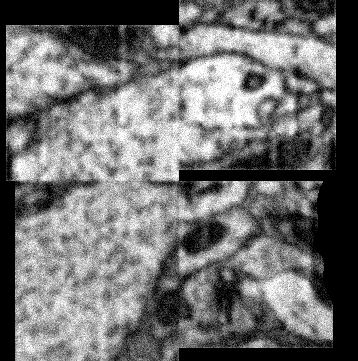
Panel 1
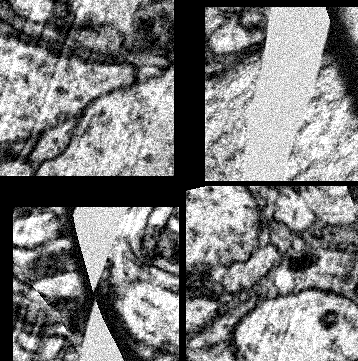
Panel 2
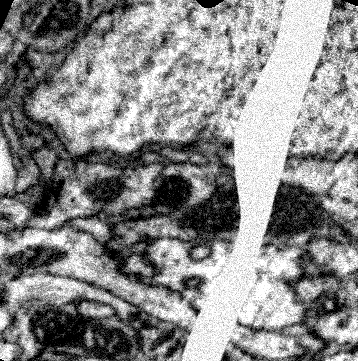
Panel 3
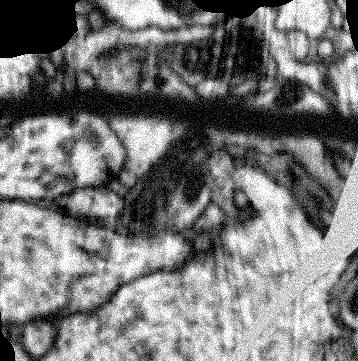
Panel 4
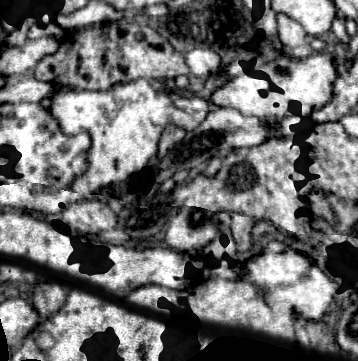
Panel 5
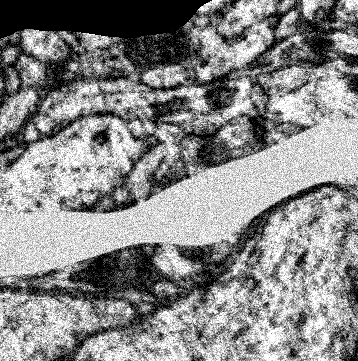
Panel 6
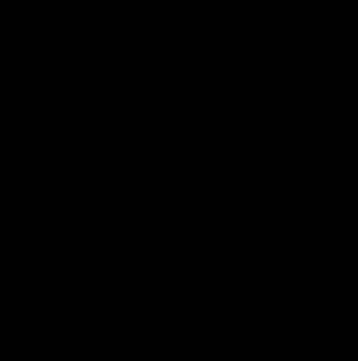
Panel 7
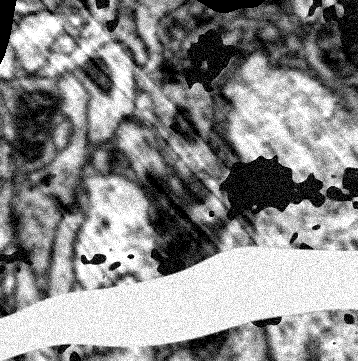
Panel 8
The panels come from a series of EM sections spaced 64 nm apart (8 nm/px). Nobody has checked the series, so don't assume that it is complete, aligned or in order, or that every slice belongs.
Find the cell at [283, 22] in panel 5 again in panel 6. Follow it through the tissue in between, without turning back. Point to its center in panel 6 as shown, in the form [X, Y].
[287, 25]

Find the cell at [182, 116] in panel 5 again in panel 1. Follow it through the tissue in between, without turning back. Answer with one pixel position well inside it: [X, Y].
[216, 97]

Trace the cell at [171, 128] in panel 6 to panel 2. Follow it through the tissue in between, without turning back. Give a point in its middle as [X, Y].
[51, 346]

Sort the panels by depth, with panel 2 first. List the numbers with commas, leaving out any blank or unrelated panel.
2, 6, 1, 3, 8, 4, 5

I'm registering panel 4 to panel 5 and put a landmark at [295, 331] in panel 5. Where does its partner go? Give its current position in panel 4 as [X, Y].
[319, 336]

